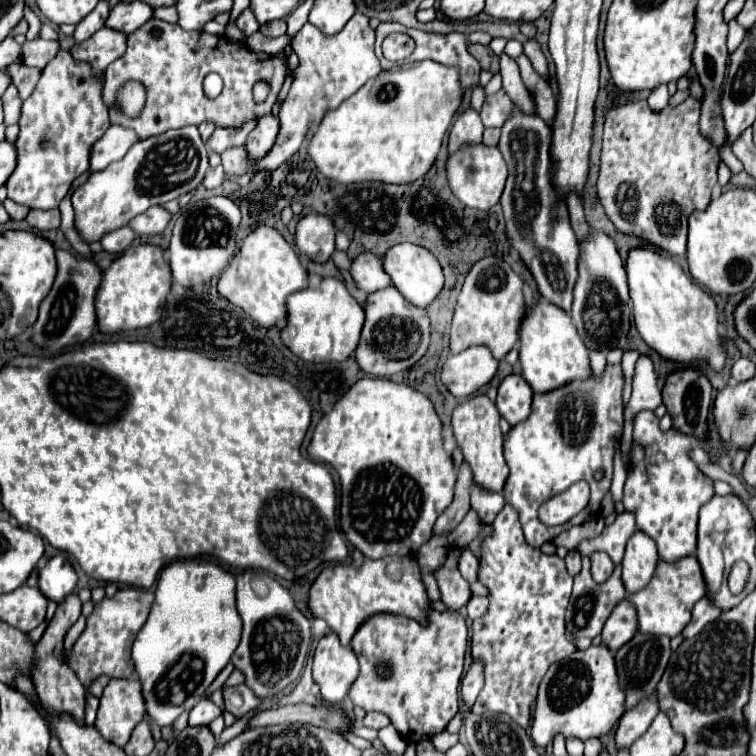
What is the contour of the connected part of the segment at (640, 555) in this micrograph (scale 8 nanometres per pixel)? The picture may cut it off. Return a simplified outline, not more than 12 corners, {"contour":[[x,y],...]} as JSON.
{"contour":[[635,530],[623,558],[627,592],[645,588],[657,566],[657,548]]}

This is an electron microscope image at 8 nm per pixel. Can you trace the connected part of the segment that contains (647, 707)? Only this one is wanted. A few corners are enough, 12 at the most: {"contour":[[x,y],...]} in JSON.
{"contour":[[657,698],[625,712],[615,730],[617,750],[629,748],[657,716]]}

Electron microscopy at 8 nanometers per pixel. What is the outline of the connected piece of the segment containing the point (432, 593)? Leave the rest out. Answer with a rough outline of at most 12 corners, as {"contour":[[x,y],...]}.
{"contour":[[432,573],[422,574],[428,597],[440,600],[436,579]]}

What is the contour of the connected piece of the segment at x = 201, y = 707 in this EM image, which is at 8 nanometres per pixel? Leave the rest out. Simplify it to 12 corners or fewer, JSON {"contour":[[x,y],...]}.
{"contour":[[201,700],[189,712],[189,726],[209,726],[221,708]]}

